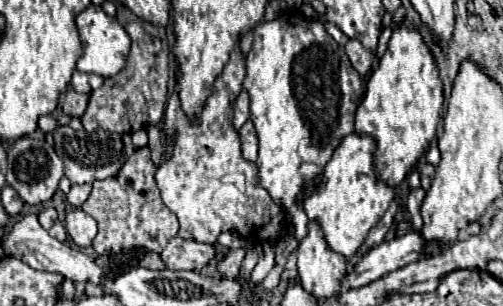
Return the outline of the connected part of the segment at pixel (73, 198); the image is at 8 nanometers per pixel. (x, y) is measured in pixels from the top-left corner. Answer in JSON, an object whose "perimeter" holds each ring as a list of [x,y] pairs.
{"perimeter":[[[72,185],[70,193],[66,195],[68,203],[70,203],[72,207],[80,207],[80,205],[82,205],[82,203],[88,199],[90,189],[92,189],[92,185]]]}

